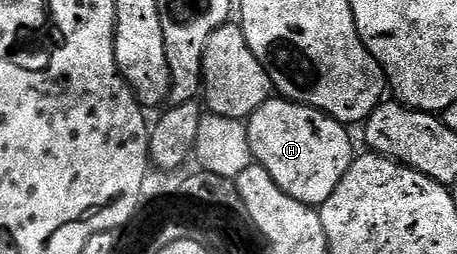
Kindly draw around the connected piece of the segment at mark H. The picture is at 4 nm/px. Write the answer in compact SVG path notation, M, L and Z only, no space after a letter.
M270 97L246 120L253 160L274 177L274 181L294 201L320 208L338 181L346 177L354 158L349 128L313 107L304 107L283 97Z

